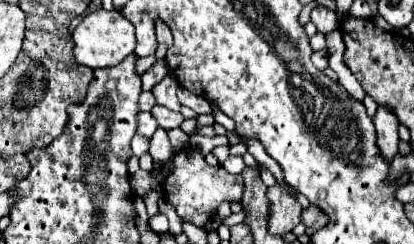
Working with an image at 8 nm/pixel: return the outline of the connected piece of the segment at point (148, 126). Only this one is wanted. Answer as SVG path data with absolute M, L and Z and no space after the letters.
M140 113L140 115L138 115L138 135L142 133L144 137L150 139L156 129L158 129L158 125L154 123L154 119L152 119L150 113Z

